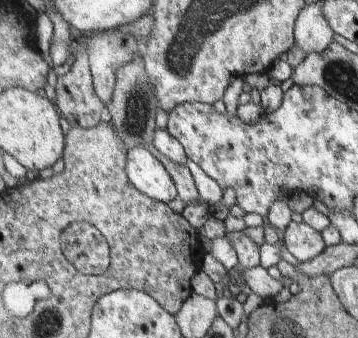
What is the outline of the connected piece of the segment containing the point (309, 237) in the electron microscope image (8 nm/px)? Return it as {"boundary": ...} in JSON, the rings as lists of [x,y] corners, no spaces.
{"boundary":[[[289,221],[280,233],[281,243],[298,261],[308,261],[317,256],[326,246],[320,232],[304,221]]]}

